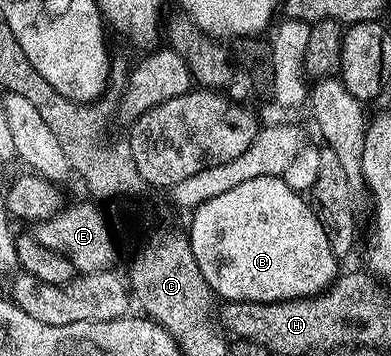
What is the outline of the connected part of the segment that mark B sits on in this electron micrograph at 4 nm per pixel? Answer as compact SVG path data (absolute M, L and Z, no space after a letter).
M279 175L254 177L254 181L242 181L242 185L234 185L234 189L228 190L227 193L221 193L219 197L210 197L210 201L195 207L191 215L192 224L186 227L188 244L194 253L194 261L198 261L198 269L202 273L202 277L206 277L210 289L221 300L233 303L238 301L273 303L287 299L305 299L307 295L319 295L320 292L328 290L338 278L338 270L336 271L338 257L330 249L330 241L326 237L324 226L320 224L320 218L316 215L311 202L301 192L290 189L290 185L286 185L286 181Z

